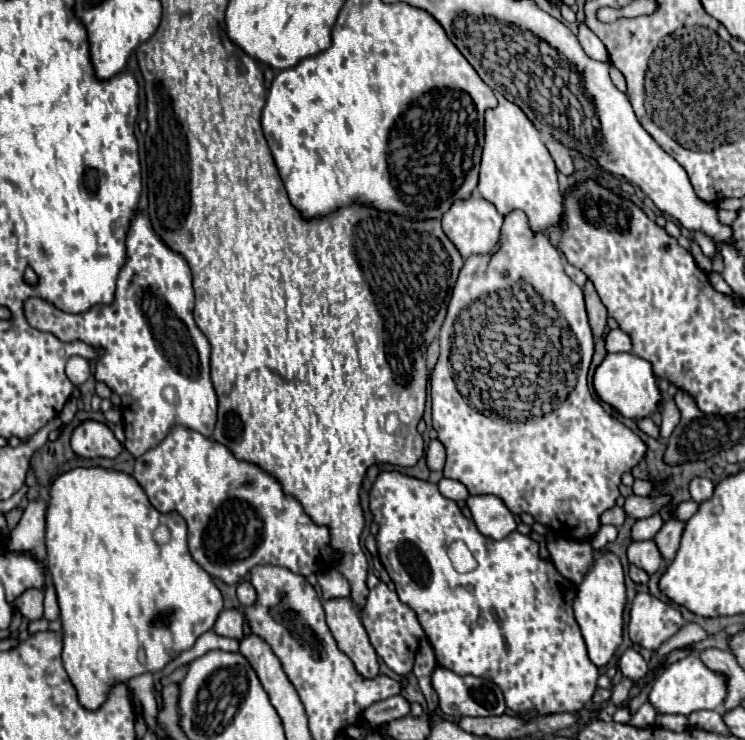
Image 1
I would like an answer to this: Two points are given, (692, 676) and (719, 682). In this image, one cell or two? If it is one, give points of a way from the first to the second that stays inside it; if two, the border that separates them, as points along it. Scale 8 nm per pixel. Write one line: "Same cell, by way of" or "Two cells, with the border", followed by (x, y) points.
Same cell, by way of (704, 672)

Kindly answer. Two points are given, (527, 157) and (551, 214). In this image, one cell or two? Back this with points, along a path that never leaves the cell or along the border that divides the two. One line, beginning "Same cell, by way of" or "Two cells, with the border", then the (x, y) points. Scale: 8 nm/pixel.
Same cell, by way of (539, 182)

